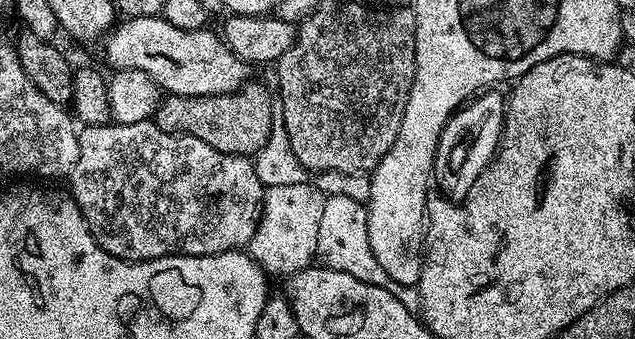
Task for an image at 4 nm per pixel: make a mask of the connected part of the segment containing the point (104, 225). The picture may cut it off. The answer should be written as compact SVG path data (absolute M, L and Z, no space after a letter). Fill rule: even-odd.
M153 120L127 125L111 123L85 126L78 135L78 158L68 175L69 181L69 192L74 202L80 207L96 243L101 249L108 251L108 255L118 257L121 261L155 261L161 257L207 257L217 253L226 253L229 249L242 249L249 246L252 235L256 231L264 200L264 188L260 179L257 178L254 163L250 157L221 153L216 151L216 147L208 147L208 143L195 137L184 137L180 133L160 131L160 127L156 127Z

